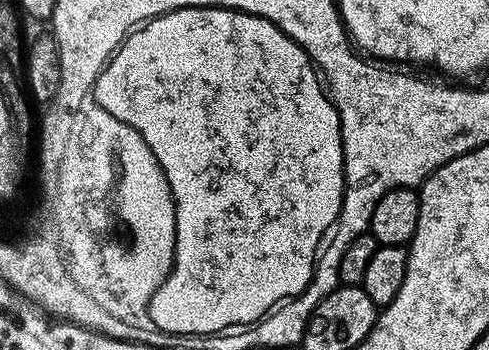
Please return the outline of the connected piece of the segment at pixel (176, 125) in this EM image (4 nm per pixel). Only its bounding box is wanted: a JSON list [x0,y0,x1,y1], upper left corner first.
[93,17,345,334]

